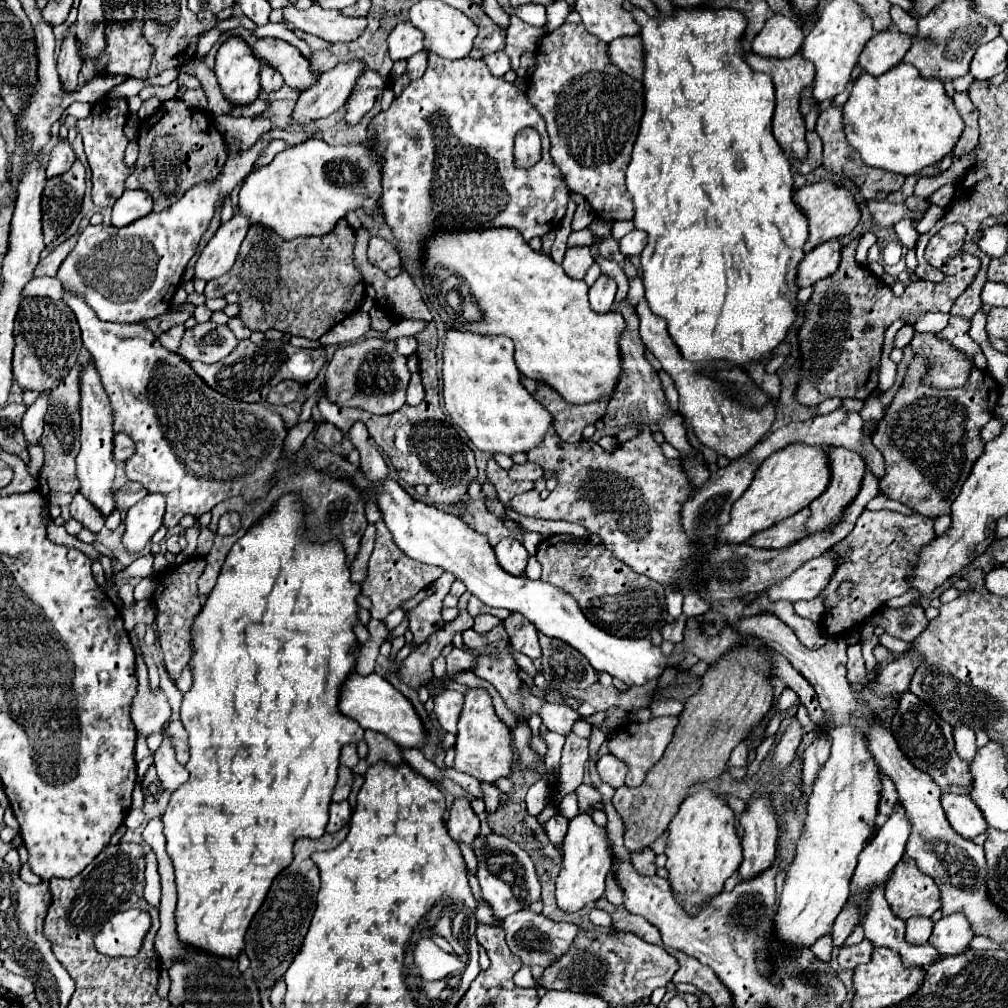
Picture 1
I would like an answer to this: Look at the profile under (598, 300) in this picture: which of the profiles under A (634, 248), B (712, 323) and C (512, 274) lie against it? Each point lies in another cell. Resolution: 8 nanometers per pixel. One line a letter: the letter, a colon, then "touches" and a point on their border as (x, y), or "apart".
A: apart
B: apart
C: touches (591, 306)

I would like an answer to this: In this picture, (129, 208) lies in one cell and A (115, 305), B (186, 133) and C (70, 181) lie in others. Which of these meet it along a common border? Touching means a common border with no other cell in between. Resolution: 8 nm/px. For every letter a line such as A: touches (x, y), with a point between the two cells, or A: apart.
A: touches (131, 222)
B: touches (145, 191)
C: apart

